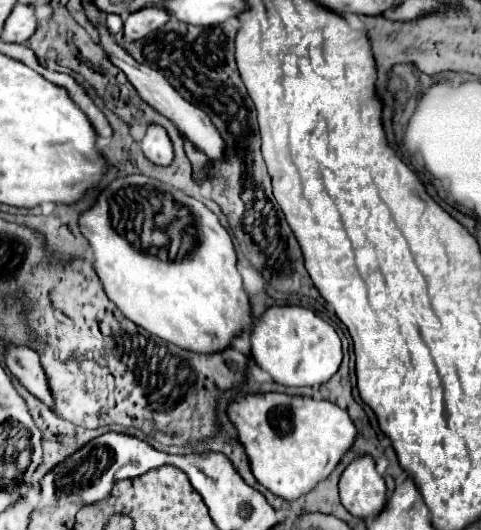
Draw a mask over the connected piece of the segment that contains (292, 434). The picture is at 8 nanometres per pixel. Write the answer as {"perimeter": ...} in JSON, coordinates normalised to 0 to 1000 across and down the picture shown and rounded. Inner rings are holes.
{"perimeter":[[[586,740],[495,743],[486,758],[474,762],[470,781],[495,815],[528,902],[590,943],[615,943],[678,902],[740,823],[732,792],[711,770],[644,747],[603,747]]]}

